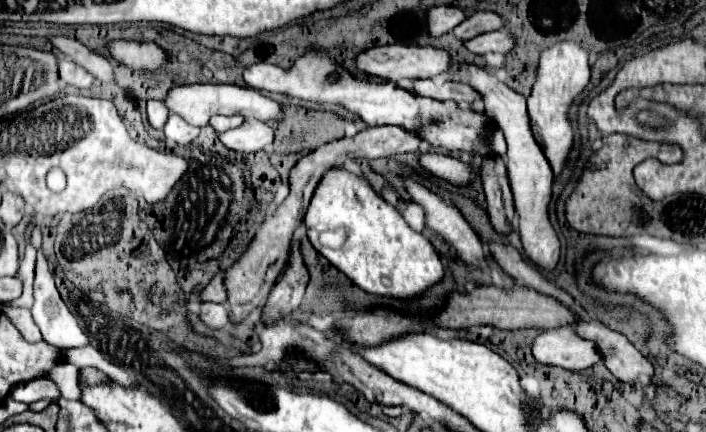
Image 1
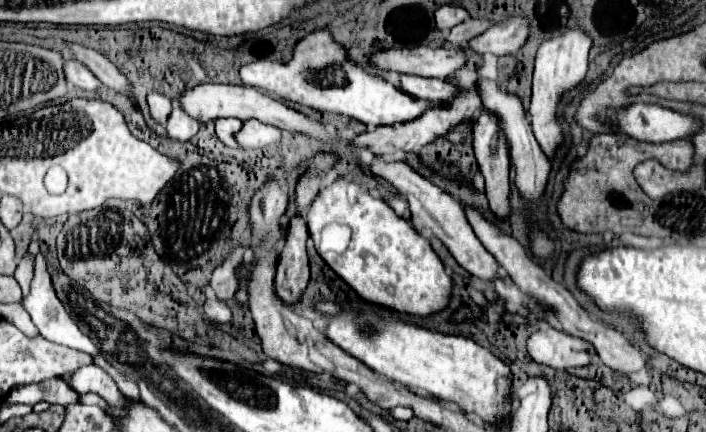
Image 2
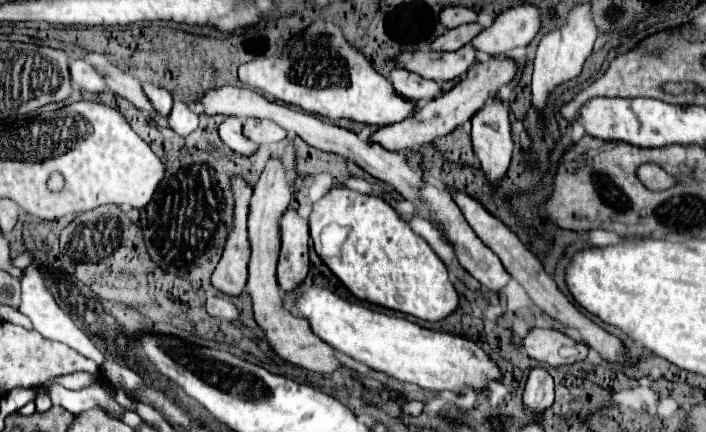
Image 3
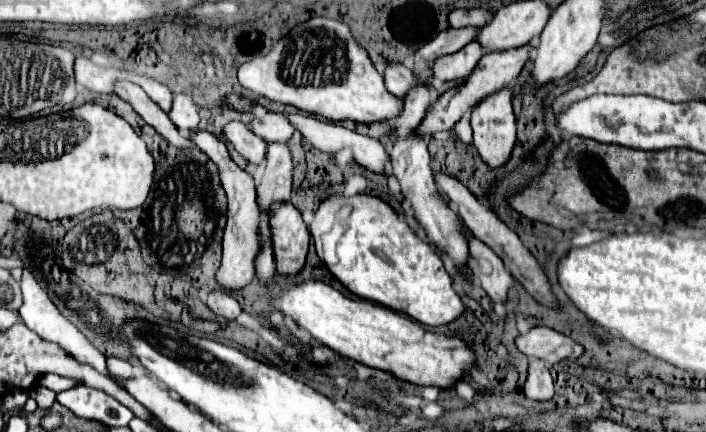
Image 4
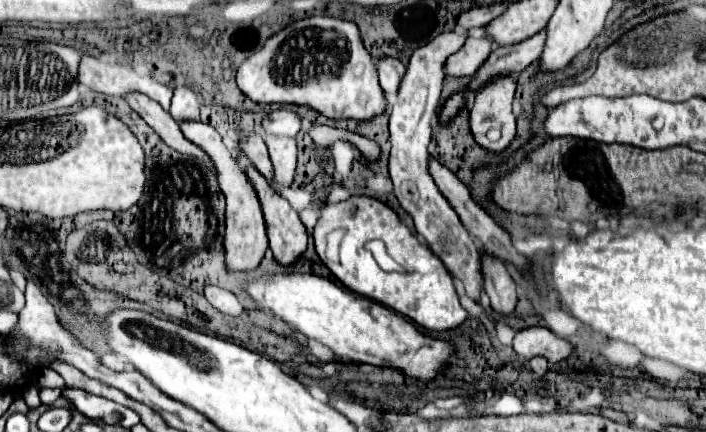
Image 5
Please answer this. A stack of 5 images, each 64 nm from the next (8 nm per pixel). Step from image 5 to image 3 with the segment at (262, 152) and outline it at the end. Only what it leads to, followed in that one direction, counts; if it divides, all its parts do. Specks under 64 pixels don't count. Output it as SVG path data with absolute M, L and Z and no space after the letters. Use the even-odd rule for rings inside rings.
M226 118L220 128L220 138L226 146L230 146L234 152L242 154L242 156L252 156L258 152L258 144L252 144L252 140L244 140L244 132L242 132L242 120L240 118Z

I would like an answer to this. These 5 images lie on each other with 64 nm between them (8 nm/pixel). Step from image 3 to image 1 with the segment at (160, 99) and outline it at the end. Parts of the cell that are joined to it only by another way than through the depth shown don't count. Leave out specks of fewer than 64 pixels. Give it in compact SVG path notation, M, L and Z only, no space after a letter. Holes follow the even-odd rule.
M148 100L148 120L154 128L164 128L168 120L168 108L164 108L164 100Z

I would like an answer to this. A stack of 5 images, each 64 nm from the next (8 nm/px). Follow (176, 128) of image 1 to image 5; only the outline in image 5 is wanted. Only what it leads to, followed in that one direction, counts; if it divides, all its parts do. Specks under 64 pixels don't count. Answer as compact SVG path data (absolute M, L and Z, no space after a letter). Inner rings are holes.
M188 86L174 88L172 108L170 108L170 114L174 120L196 120L198 108L200 108L200 102L194 90L190 90Z

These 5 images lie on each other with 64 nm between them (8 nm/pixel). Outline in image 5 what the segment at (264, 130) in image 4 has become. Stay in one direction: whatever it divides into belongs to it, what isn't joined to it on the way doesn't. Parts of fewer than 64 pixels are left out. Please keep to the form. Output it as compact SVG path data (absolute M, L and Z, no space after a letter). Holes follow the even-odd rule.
M276 110L264 118L264 128L278 136L296 136L302 128L302 116L294 110Z

